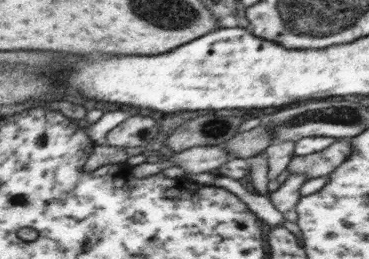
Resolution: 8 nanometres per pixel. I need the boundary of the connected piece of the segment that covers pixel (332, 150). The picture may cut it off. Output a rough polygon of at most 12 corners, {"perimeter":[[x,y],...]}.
{"perimeter":[[336,140],[310,155],[294,156],[289,175],[330,175],[352,151]]}

